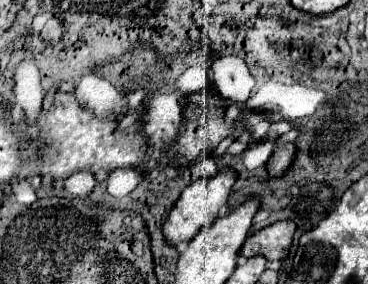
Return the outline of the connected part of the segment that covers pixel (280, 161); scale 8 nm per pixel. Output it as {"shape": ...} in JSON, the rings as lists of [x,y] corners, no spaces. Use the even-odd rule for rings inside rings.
{"shape":[[[278,143],[274,147],[274,153],[268,159],[268,173],[272,177],[284,175],[284,171],[290,167],[290,163],[294,159],[294,153],[296,153],[294,143]]]}

